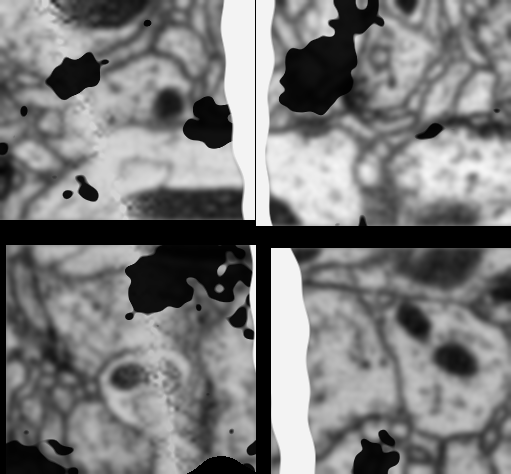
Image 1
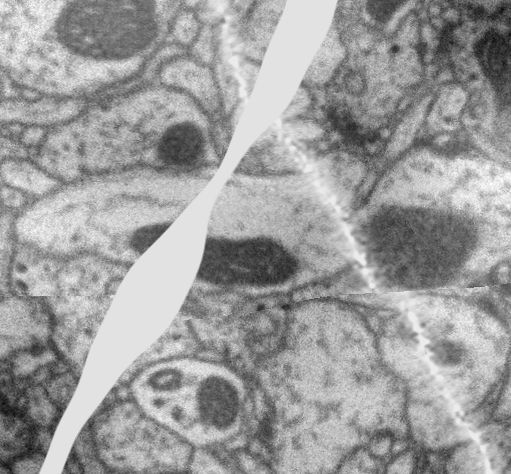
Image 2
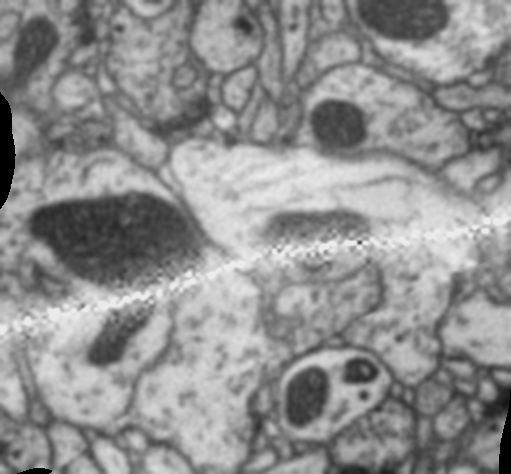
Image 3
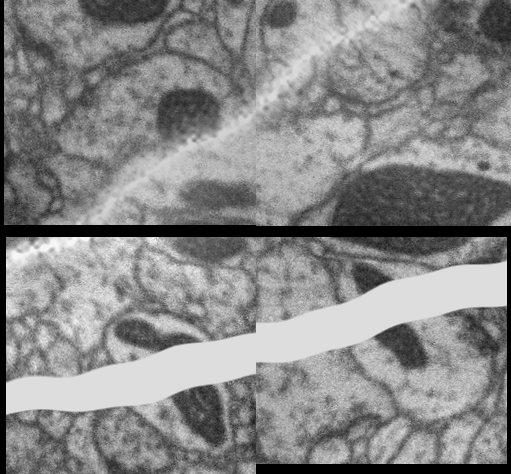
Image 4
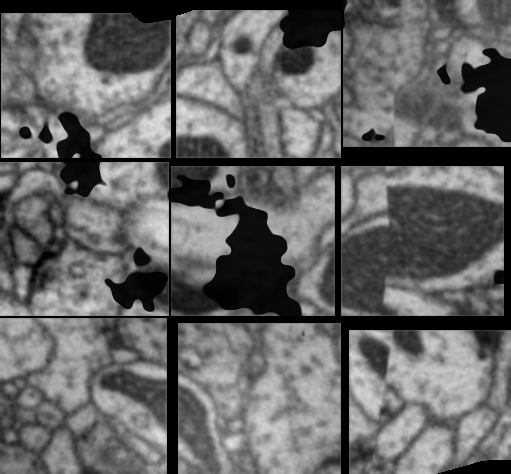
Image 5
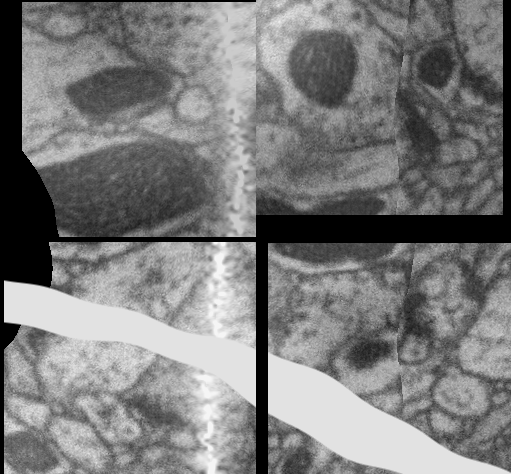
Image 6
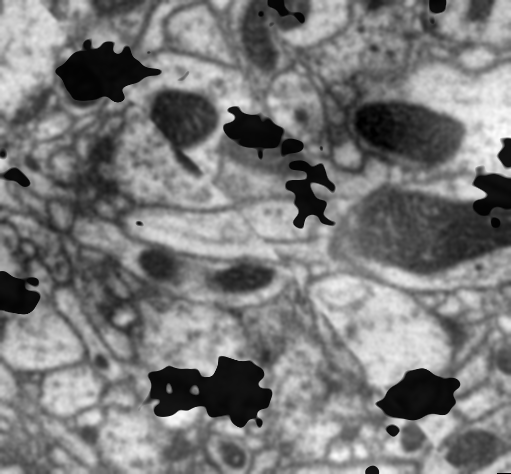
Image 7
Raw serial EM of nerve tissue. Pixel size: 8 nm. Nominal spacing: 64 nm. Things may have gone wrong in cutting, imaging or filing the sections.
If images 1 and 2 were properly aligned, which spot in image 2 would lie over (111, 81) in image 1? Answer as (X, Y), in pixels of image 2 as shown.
(119, 116)

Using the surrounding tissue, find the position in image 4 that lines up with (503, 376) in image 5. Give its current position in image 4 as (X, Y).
(498, 379)

